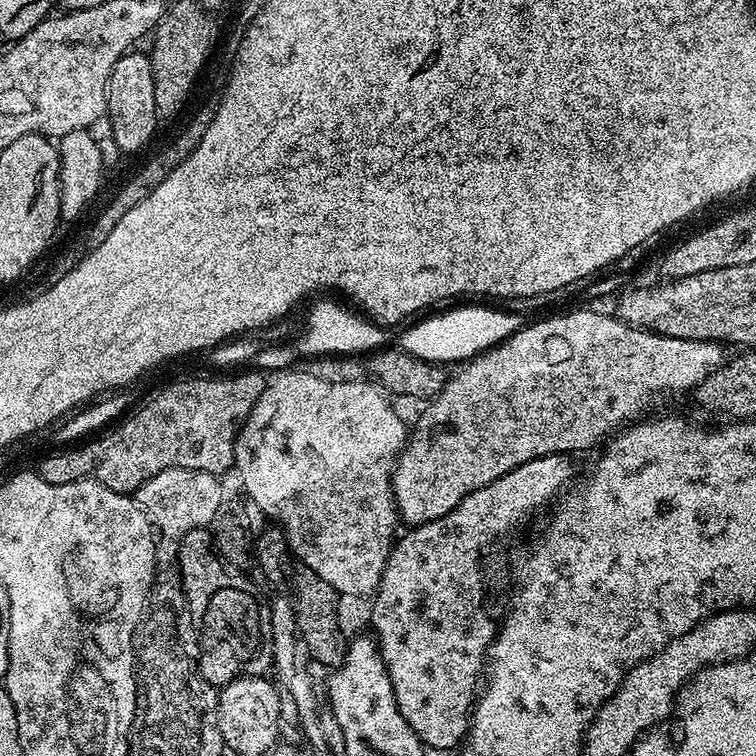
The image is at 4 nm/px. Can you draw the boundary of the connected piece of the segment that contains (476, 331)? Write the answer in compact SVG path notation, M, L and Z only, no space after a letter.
M462 306L452 308L426 320L422 320L406 329L399 347L415 357L432 363L466 362L488 348L496 347L506 338L515 334L527 324L527 317L516 312L498 310L488 306Z

